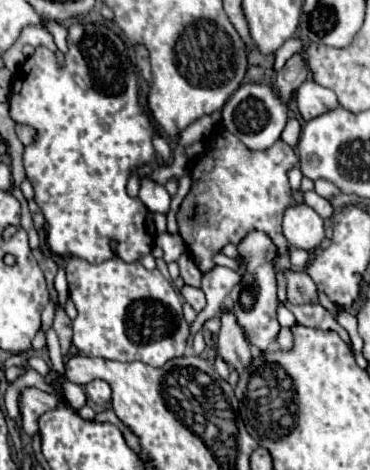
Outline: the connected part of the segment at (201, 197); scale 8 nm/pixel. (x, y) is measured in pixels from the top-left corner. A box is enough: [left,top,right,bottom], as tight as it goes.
[177,124,299,274]

